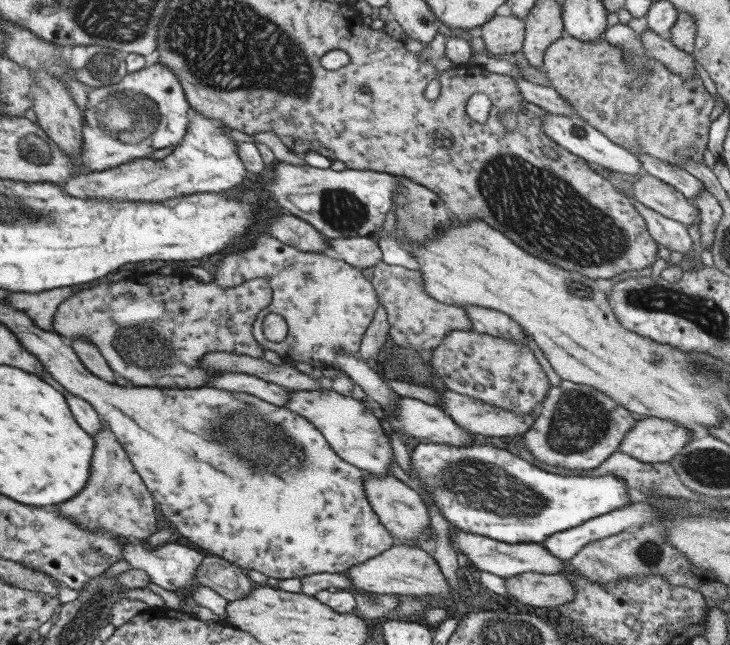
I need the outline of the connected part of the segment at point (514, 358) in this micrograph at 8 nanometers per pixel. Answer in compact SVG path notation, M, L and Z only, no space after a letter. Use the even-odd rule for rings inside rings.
M473 330L447 332L445 338L430 350L429 358L433 374L445 385L443 389L510 410L516 416L539 410L550 388L545 373L527 344L509 342Z

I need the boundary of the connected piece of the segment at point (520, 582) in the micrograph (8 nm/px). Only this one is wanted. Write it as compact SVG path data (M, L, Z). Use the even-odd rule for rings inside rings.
M523 572L505 579L507 594L511 594L521 604L533 607L557 607L571 602L575 591L573 583L563 574L537 574Z

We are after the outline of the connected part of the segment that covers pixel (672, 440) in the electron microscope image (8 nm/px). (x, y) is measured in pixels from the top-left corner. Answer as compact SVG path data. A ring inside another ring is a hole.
M647 417L637 420L623 436L617 451L643 463L668 463L685 443L699 432L687 431L676 423Z

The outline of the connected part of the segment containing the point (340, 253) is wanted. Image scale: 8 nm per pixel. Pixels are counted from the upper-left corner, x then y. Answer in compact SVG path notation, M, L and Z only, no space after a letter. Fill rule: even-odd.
M371 237L326 238L329 253L353 268L371 268L381 260L381 251Z

